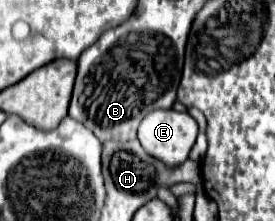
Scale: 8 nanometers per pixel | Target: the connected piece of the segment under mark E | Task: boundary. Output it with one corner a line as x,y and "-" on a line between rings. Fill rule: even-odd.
151,111
139,125
141,147
155,159
163,161
167,169
179,167
187,161
197,137
197,121
189,113

